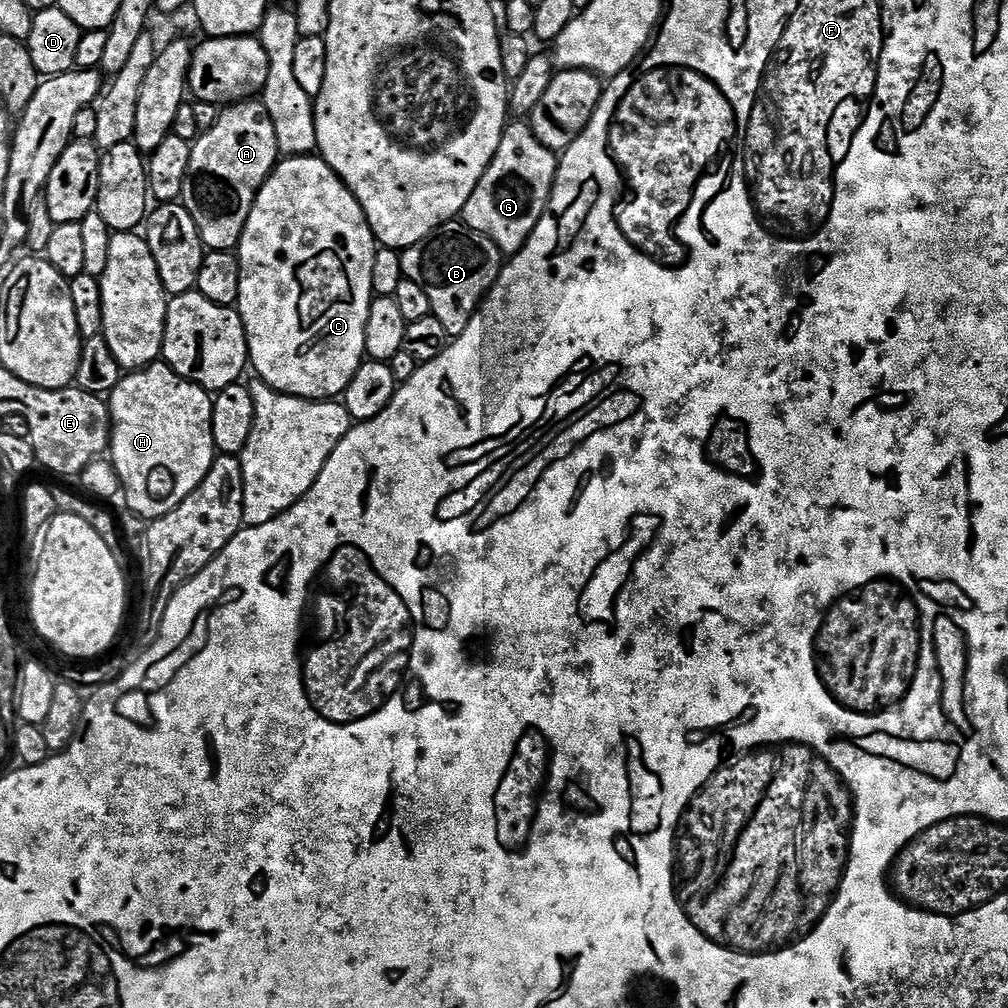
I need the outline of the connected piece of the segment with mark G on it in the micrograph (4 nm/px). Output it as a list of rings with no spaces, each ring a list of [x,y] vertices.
[[[509,123],[486,174],[482,174],[474,194],[466,202],[463,223],[486,234],[500,247],[501,253],[520,252],[548,208],[556,181],[557,163],[557,153],[538,142],[531,123]]]

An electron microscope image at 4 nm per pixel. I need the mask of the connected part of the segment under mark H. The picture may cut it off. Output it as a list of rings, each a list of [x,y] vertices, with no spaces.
[[[157,362],[149,364],[146,368],[137,368],[129,371],[127,374],[121,375],[118,386],[114,386],[114,390],[106,400],[108,410],[112,414],[112,438],[110,441],[110,462],[114,466],[114,470],[120,479],[120,490],[122,500],[128,503],[128,508],[136,516],[141,516],[144,522],[157,520],[160,516],[170,514],[170,510],[177,508],[188,495],[195,490],[202,482],[202,478],[206,478],[206,474],[210,470],[210,466],[216,461],[217,450],[214,446],[214,434],[212,433],[212,396],[206,389],[198,387],[194,382],[184,380],[178,373],[171,368],[170,365]]]

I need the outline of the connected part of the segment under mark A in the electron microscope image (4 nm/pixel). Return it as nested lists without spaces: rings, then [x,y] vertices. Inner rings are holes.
[[[263,102],[227,105],[221,111],[218,122],[214,122],[210,130],[201,132],[196,137],[192,144],[190,166],[184,179],[182,203],[190,218],[194,218],[194,226],[198,226],[198,234],[207,251],[231,252],[239,249],[246,218],[250,218],[250,210],[258,198],[260,187],[276,171],[280,159],[278,138],[274,138],[274,122],[270,122],[270,114]]]

